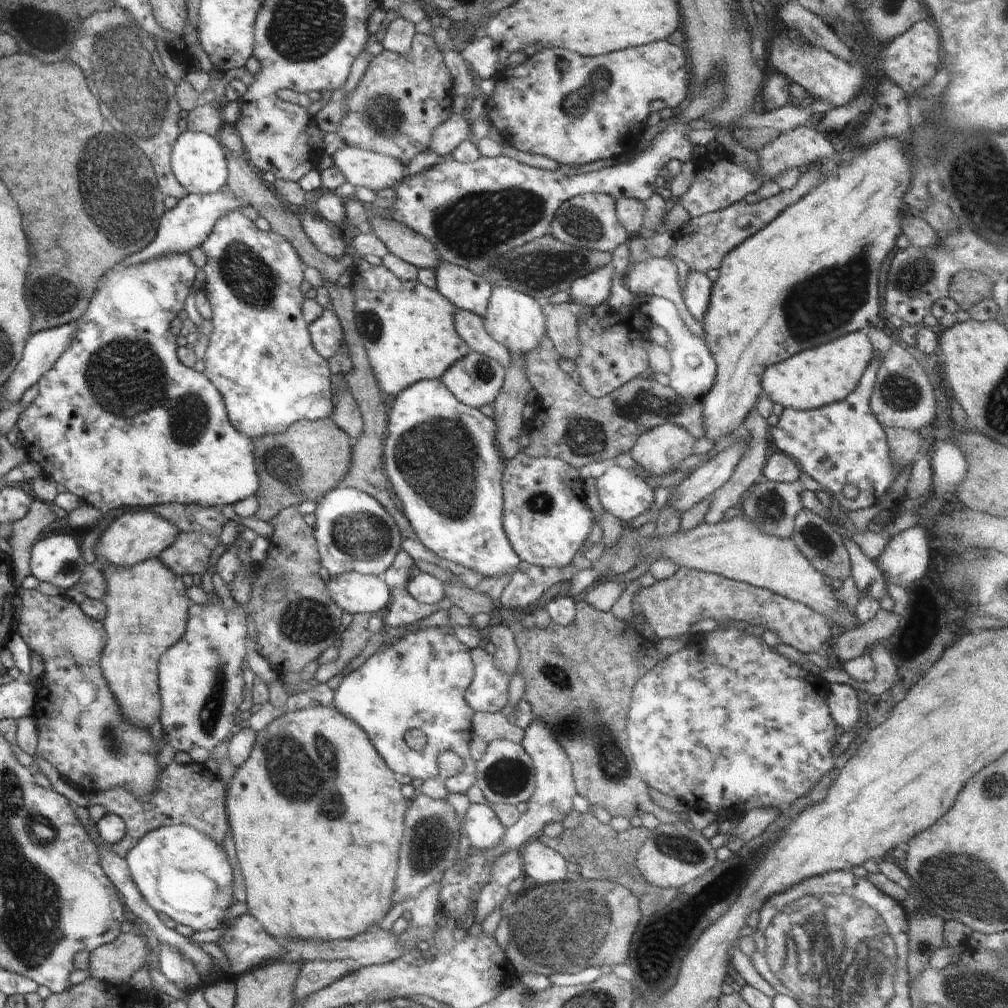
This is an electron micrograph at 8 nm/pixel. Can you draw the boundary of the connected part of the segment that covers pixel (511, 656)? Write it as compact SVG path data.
M501 624L494 625L487 642L496 647L496 652L492 655L495 658L495 665L512 676L519 666L519 650L512 629Z

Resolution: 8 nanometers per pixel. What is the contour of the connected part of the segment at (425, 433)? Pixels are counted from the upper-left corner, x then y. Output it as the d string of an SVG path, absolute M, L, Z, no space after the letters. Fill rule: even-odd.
M424 379L415 382L412 386L404 389L397 394L394 405L389 410L387 420L386 437L384 438L383 463L385 474L389 478L389 484L392 486L394 496L398 496L398 500L402 502L403 514L408 519L412 530L416 536L416 540L420 541L426 548L432 550L442 557L444 561L450 560L463 567L476 570L484 576L500 576L509 571L511 568L518 566L521 561L514 552L508 537L503 529L503 490L502 475L506 464L501 454L498 452L497 446L497 430L495 422L484 415L481 411L469 407L467 404L460 402L444 385L441 379Z

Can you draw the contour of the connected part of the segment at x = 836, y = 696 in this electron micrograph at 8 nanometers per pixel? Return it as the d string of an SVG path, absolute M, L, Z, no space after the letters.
M829 683L826 686L829 691L827 703L834 724L845 731L854 728L860 718L860 693L846 683Z

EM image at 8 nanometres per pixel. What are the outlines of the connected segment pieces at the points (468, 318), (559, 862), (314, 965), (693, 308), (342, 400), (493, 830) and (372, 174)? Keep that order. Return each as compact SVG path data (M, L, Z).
M458 309L455 311L455 327L470 350L497 360L505 369L509 367L513 360L509 350L485 331L480 315Z
M536 837L523 845L518 852L523 874L528 876L530 884L553 883L571 877L564 857Z
M305 961L298 973L295 982L295 1004L305 996L320 990L322 987L330 986L333 982L344 978L353 972L354 964L352 961Z
M683 268L682 272L685 273L685 283L681 288L683 301L687 306L688 312L696 320L701 321L704 311L708 308L713 282L702 271L690 271Z
M336 375L341 380L341 388L334 391L336 406L329 416L351 440L356 440L364 432L363 418L353 393L346 388L345 375Z
M484 801L470 803L463 830L470 846L488 850L501 843L506 827L496 816L491 803Z
M346 143L344 148L332 154L332 158L347 182L375 192L394 187L404 177L404 165L400 159Z

